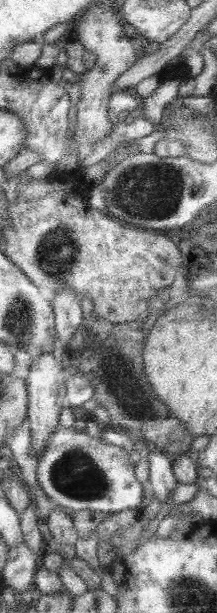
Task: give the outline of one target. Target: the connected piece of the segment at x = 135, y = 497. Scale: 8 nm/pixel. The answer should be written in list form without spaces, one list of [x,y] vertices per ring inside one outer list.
[[[74,426],[56,429],[38,459],[37,477],[42,490],[51,498],[53,505],[64,506],[74,510],[91,510],[105,515],[124,510],[141,510],[144,502],[144,486],[136,478],[136,465],[129,460],[130,453],[116,445],[107,444],[101,436],[88,436]]]

